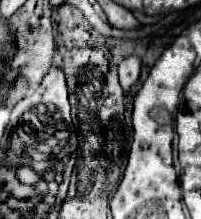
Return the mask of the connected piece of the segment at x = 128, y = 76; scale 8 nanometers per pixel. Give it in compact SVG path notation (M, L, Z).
M136 55L124 57L124 59L120 61L118 71L120 71L120 85L122 85L124 91L128 91L128 89L136 83L136 79L138 79L138 75L140 75L140 59L138 59Z

